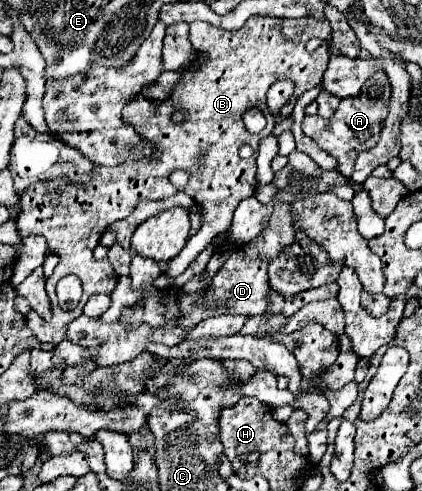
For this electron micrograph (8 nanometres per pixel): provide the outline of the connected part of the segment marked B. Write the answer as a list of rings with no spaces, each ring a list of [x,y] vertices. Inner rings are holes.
[[[253,16],[253,18],[249,18],[245,22],[245,26],[241,30],[235,30],[235,32],[219,30],[219,28],[215,28],[211,24],[205,24],[205,22],[193,22],[189,38],[193,42],[193,48],[197,48],[197,52],[207,54],[207,62],[205,64],[195,62],[189,70],[185,70],[169,100],[165,100],[165,102],[151,102],[147,98],[135,98],[135,100],[131,100],[123,108],[123,122],[127,122],[129,126],[133,126],[135,132],[141,138],[145,138],[145,140],[149,140],[149,142],[155,144],[155,156],[149,156],[149,158],[143,158],[143,160],[127,160],[119,168],[95,166],[93,180],[89,180],[85,184],[69,184],[67,180],[47,180],[47,182],[37,182],[37,184],[29,186],[23,192],[23,196],[21,196],[21,212],[17,216],[17,230],[19,230],[19,234],[21,236],[43,234],[47,238],[49,250],[61,258],[61,264],[55,268],[55,272],[47,280],[47,296],[49,296],[51,314],[53,314],[51,322],[41,319],[34,310],[31,310],[25,317],[26,326],[37,336],[37,340],[49,342],[49,344],[57,346],[61,340],[67,338],[67,334],[65,334],[67,332],[67,324],[83,314],[83,306],[89,300],[89,296],[93,296],[93,294],[111,294],[113,292],[113,288],[117,284],[117,274],[115,274],[113,266],[107,260],[93,260],[93,248],[99,244],[99,238],[105,232],[105,228],[109,224],[121,220],[121,218],[127,218],[141,200],[145,200],[145,198],[147,200],[163,200],[163,198],[169,198],[171,194],[175,194],[177,188],[169,182],[171,172],[175,172],[175,170],[189,170],[191,172],[191,178],[189,178],[189,184],[185,186],[185,192],[201,206],[203,224],[201,224],[201,230],[187,240],[187,244],[181,250],[181,254],[165,264],[165,276],[179,276],[195,260],[195,256],[201,254],[201,250],[207,244],[211,244],[221,232],[229,230],[235,208],[239,206],[239,202],[243,198],[253,196],[255,188],[257,188],[257,180],[255,180],[255,174],[257,174],[257,164],[255,164],[257,154],[253,154],[247,160],[241,160],[239,158],[239,148],[243,144],[249,144],[257,152],[257,146],[259,146],[261,138],[269,136],[271,130],[273,130],[273,124],[275,124],[275,116],[267,108],[267,90],[277,80],[283,80],[283,78],[291,80],[295,84],[295,90],[293,90],[289,102],[281,108],[281,114],[291,114],[297,98],[305,90],[311,90],[311,88],[315,88],[315,86],[321,84],[323,72],[325,72],[327,62],[329,62],[329,52],[327,52],[327,44],[325,42],[315,52],[307,52],[305,44],[311,38],[329,40],[331,34],[332,28],[328,20],[316,21],[309,17],[289,19],[273,18],[273,16]],[[175,104],[185,110],[185,122],[181,122],[181,124],[175,124],[171,120],[171,112],[173,112]],[[249,108],[261,110],[265,114],[265,118],[267,118],[267,126],[259,134],[247,132],[247,128],[243,124],[243,112],[247,112]],[[201,152],[205,152],[205,164],[203,166],[197,164]],[[65,274],[75,274],[83,282],[83,298],[81,298],[81,302],[77,304],[77,308],[73,312],[59,310],[57,300],[55,300],[55,284]]]

